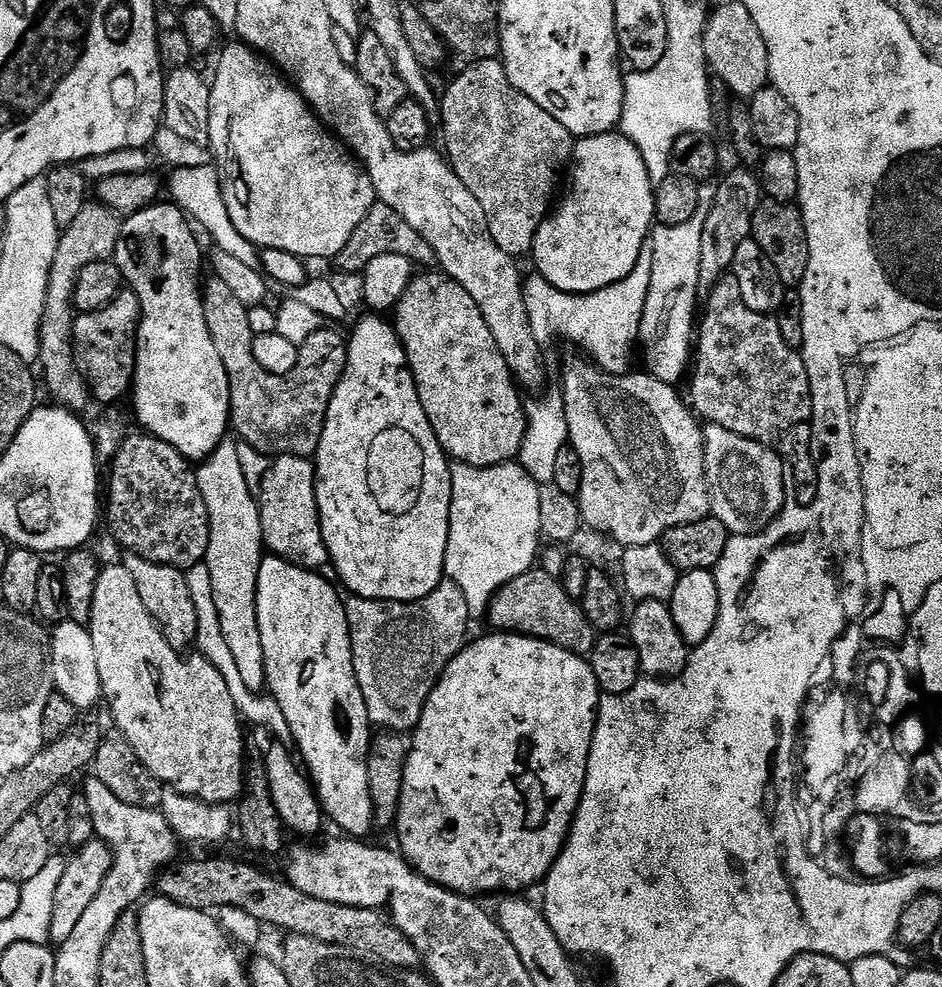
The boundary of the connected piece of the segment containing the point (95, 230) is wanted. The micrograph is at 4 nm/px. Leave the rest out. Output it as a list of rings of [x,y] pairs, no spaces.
[[[99,202],[85,204],[83,210],[70,222],[70,226],[63,229],[58,250],[54,254],[54,266],[50,266],[48,275],[48,289],[44,313],[40,323],[40,364],[39,375],[42,384],[48,387],[48,392],[53,396],[59,407],[68,409],[69,412],[83,413],[83,408],[90,404],[88,384],[84,381],[80,371],[76,369],[76,355],[72,345],[72,321],[74,319],[74,290],[80,280],[82,266],[90,266],[90,262],[99,260],[112,260],[116,254],[120,226],[122,220],[112,209]]]

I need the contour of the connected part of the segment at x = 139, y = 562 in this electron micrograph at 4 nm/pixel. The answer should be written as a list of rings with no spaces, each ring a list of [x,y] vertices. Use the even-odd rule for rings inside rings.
[[[124,552],[122,563],[126,570],[130,570],[130,578],[134,578],[134,586],[138,586],[138,598],[142,598],[142,606],[146,606],[162,638],[177,650],[191,649],[198,634],[198,610],[194,610],[194,602],[190,598],[187,575],[174,566],[155,564],[133,552]]]

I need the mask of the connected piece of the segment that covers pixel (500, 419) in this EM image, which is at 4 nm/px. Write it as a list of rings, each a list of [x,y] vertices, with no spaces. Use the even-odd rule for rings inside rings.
[[[436,270],[425,272],[425,276],[413,275],[406,294],[402,294],[394,309],[394,327],[404,347],[422,410],[426,410],[438,442],[453,461],[475,468],[511,464],[519,457],[528,432],[528,413],[525,401],[520,401],[521,389],[498,350],[498,342],[494,342],[494,334],[490,334],[490,326],[486,326],[486,318],[482,318],[478,302],[448,276]]]

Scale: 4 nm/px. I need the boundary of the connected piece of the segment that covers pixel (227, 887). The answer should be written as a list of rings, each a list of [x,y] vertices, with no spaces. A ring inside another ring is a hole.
[[[220,856],[217,860],[188,860],[185,864],[179,864],[163,869],[158,876],[159,895],[170,902],[178,902],[178,906],[190,906],[203,912],[222,906],[238,906],[238,910],[246,910],[246,914],[258,918],[261,926],[268,927],[269,924],[272,928],[281,928],[284,934],[337,944],[380,966],[409,970],[421,967],[418,950],[383,911],[310,898],[288,883],[287,879],[280,877],[279,880],[244,860],[227,860]]]

